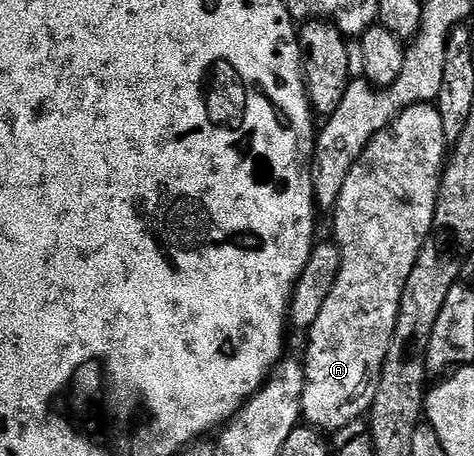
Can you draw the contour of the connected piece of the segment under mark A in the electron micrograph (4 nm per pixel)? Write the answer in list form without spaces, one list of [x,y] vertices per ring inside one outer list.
[[[417,104],[402,111],[389,126],[372,137],[360,159],[350,168],[346,184],[334,207],[336,235],[342,268],[318,320],[306,331],[308,351],[302,355],[304,363],[304,391],[302,392],[303,421],[321,432],[340,430],[351,422],[365,417],[372,409],[378,388],[382,364],[394,336],[402,292],[410,272],[418,260],[420,250],[432,230],[436,211],[436,194],[440,191],[440,177],[444,175],[446,151],[450,143],[442,132],[442,116],[435,105]]]

